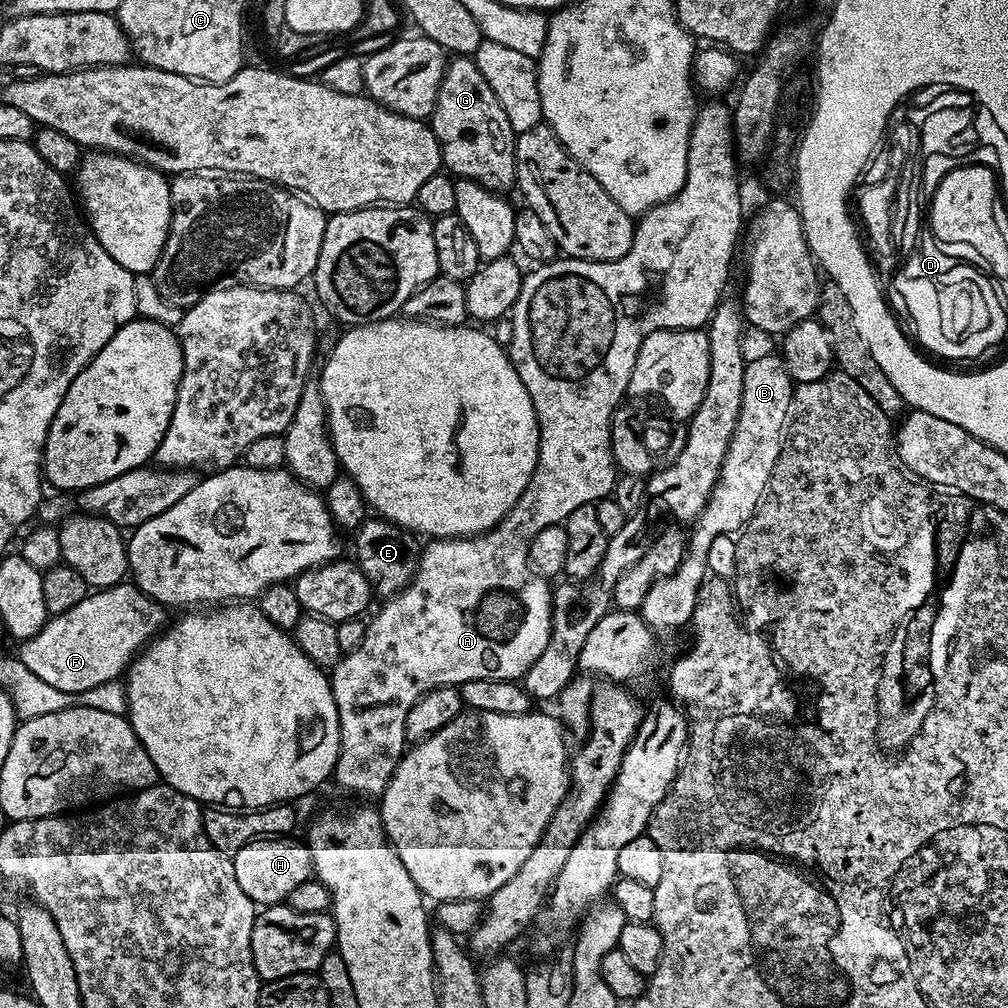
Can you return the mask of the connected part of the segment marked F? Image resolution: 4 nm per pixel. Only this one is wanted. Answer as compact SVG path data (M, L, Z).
M123 580L112 587L89 593L64 613L51 615L38 634L19 645L18 658L31 673L50 686L70 694L82 693L106 681L119 679L141 650L167 625L166 614L167 609L150 599L134 582Z

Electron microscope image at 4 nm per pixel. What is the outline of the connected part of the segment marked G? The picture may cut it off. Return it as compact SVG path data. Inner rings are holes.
M456 54L447 61L430 127L440 143L443 167L453 177L472 180L497 194L503 193L503 188L511 189L515 185L517 133L511 128L490 83L467 55Z

